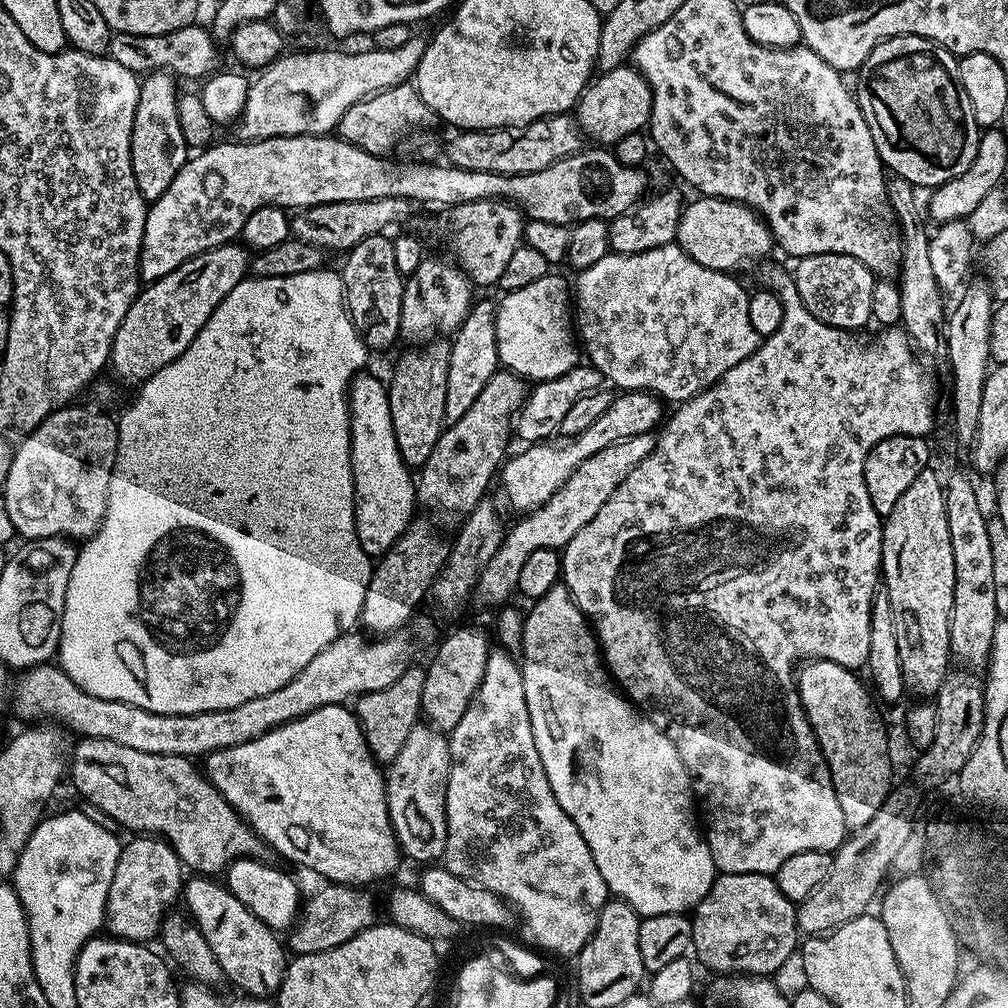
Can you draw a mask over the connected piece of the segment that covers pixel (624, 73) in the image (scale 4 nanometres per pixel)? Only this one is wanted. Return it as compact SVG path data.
M621 66L600 72L580 95L574 109L574 119L581 133L600 146L614 146L626 134L644 132L652 113L652 91L641 72L635 67Z

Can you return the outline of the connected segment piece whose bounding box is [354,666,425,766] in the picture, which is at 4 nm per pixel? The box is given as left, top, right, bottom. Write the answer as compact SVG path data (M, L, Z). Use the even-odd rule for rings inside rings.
M410 666L390 686L377 692L366 692L355 697L354 711L356 720L360 723L362 734L366 738L372 758L377 765L387 766L394 758L398 758L398 750L406 743L410 730L421 719L420 703L422 702L422 682L425 669Z

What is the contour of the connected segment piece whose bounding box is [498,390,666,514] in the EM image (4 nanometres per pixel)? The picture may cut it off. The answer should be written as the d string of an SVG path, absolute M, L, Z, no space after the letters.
M624 390L613 395L610 410L601 414L589 429L582 430L582 434L557 435L555 438L542 440L539 444L528 444L525 452L520 452L517 456L509 455L498 476L499 483L504 483L504 492L508 495L509 502L517 508L517 513L533 512L568 481L570 474L574 474L574 470L578 470L578 466L582 466L586 458L598 454L598 450L606 450L606 446L619 440L634 438L643 432L652 432L665 419L666 411L664 412L663 407L665 408L665 405L655 392Z

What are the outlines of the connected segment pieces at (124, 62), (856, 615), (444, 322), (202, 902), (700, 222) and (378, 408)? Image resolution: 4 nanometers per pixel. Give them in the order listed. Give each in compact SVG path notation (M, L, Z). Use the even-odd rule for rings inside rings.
M193 22L182 26L173 32L166 34L126 34L125 32L115 33L110 40L110 59L118 62L118 66L126 66L126 70L137 74L147 74L149 72L170 72L173 77L181 78L185 76L188 80L199 81L209 74L217 71L218 64L216 59L219 58L220 52L218 41L207 27L199 28L199 23Z
M766 269L763 287L775 292L782 302L782 326L772 336L763 337L750 358L738 362L717 384L683 401L677 407L680 409L667 417L650 454L622 478L602 510L562 550L563 587L588 617L613 681L674 742L674 750L688 767L692 791L702 813L702 831L717 873L759 876L775 874L786 858L802 854L802 850L835 853L846 838L842 806L838 806L828 763L800 701L797 668L801 661L810 660L829 660L853 670L867 665L872 600L882 580L880 547L884 526L870 502L870 494L864 490L864 463L878 442L891 436L927 437L932 428L932 404L924 393L928 372L920 365L921 357L903 327L885 327L876 344L863 344L852 337L855 335L851 331L830 326L806 310L791 271Z
M432 254L425 255L418 270L407 277L400 315L400 340L408 343L408 346L419 346L430 340L447 337L455 333L468 317L468 311L474 303L474 285L464 269L449 260Z
M196 874L182 889L183 903L188 903L187 911L195 920L202 938L214 950L218 966L222 966L225 981L237 984L241 993L252 998L272 998L280 991L280 983L286 967L285 945L275 931L267 928L223 883L215 884L215 879L204 874Z
M700 196L683 205L676 230L675 243L694 262L715 272L735 273L735 268L760 260L774 248L772 232L761 217L745 204L736 200L723 200L717 196Z
M365 370L348 385L348 421L356 513L354 526L362 550L370 558L379 558L402 538L417 515L416 480L413 469L402 458L390 422L388 386L383 379Z

